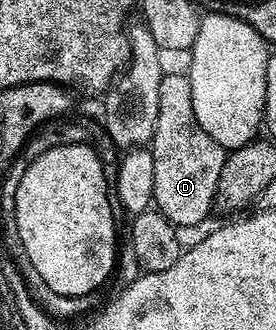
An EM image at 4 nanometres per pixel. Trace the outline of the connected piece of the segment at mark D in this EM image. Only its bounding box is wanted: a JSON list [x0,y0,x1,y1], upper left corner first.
[149,72,228,230]

